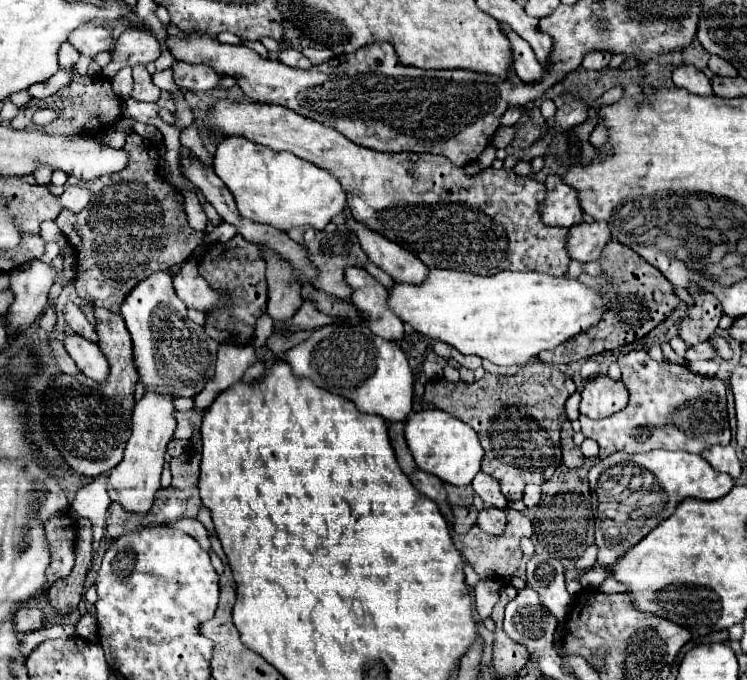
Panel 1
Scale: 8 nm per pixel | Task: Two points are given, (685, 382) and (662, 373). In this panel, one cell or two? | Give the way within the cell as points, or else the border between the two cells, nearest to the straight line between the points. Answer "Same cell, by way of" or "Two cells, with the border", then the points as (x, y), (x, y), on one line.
Same cell, by way of (673, 384)

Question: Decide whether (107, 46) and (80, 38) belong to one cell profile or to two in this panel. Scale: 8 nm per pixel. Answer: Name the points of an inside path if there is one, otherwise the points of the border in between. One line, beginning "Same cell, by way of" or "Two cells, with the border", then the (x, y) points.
Same cell, by way of (93, 43)

